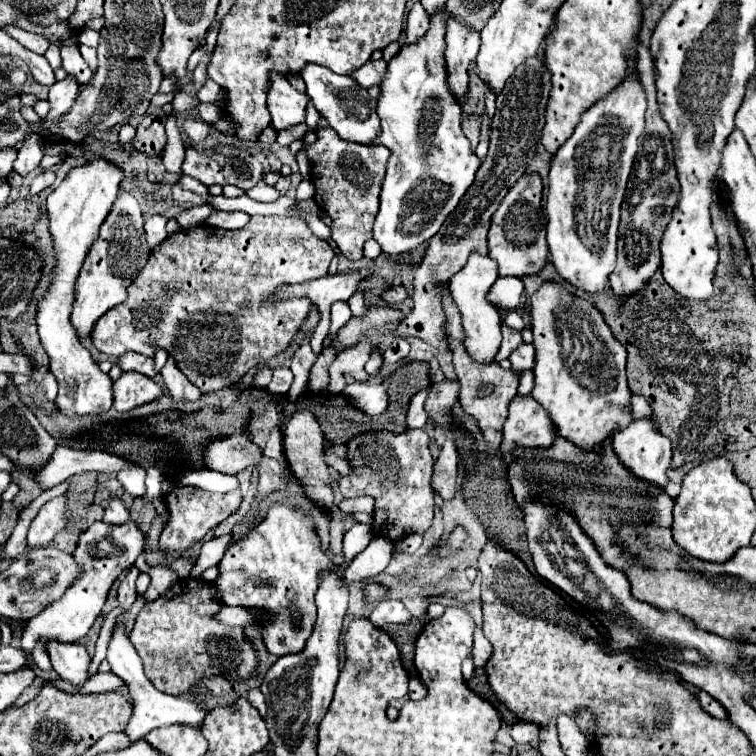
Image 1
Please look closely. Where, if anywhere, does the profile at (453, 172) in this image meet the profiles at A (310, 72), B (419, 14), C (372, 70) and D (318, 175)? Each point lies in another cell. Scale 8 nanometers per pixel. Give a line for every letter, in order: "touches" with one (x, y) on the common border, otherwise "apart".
A: touches (379, 122)
B: touches (421, 35)
C: touches (384, 73)
D: touches (381, 183)

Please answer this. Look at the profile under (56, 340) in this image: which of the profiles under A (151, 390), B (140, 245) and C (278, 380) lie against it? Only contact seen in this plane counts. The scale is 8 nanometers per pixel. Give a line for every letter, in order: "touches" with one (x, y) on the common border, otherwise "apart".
A: touches (111, 393)
B: touches (84, 262)
C: apart

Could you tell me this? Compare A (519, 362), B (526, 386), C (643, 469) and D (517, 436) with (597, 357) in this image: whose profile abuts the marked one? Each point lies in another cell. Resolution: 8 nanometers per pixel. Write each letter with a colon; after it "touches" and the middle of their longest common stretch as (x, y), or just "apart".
A: touches (534, 355)
B: touches (533, 381)
C: touches (622, 426)
D: touches (544, 410)

